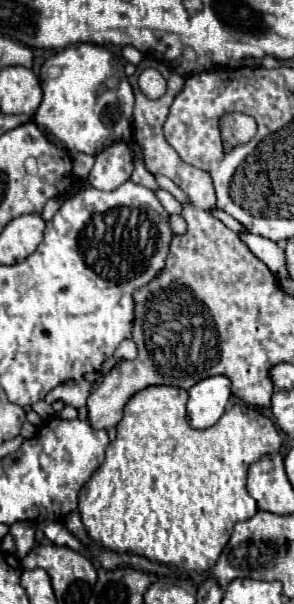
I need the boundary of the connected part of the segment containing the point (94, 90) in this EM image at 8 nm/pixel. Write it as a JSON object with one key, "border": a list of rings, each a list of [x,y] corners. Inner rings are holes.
{"border":[[[79,42],[71,44],[65,50],[57,52],[47,60],[40,69],[39,79],[43,88],[43,102],[39,110],[35,112],[35,124],[41,132],[45,132],[51,140],[55,140],[61,148],[65,148],[69,154],[97,154],[105,146],[117,140],[131,140],[131,122],[133,122],[133,90],[125,74],[115,72],[115,58],[113,54],[91,42]],[[109,80],[115,80],[115,88],[107,88]]]}

